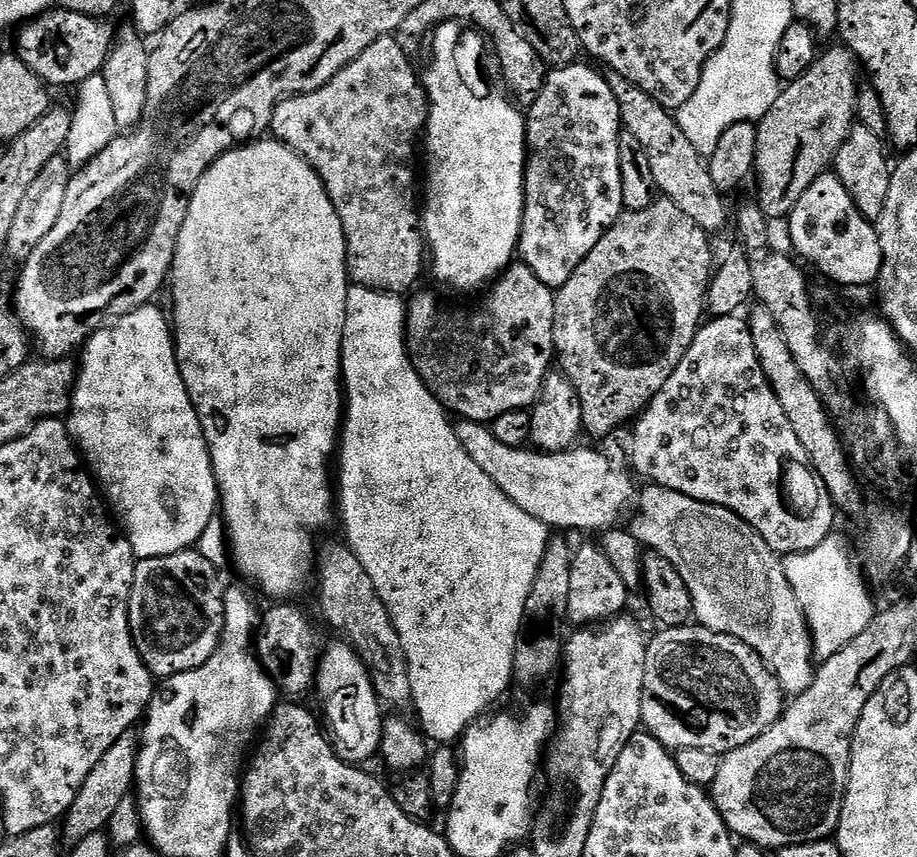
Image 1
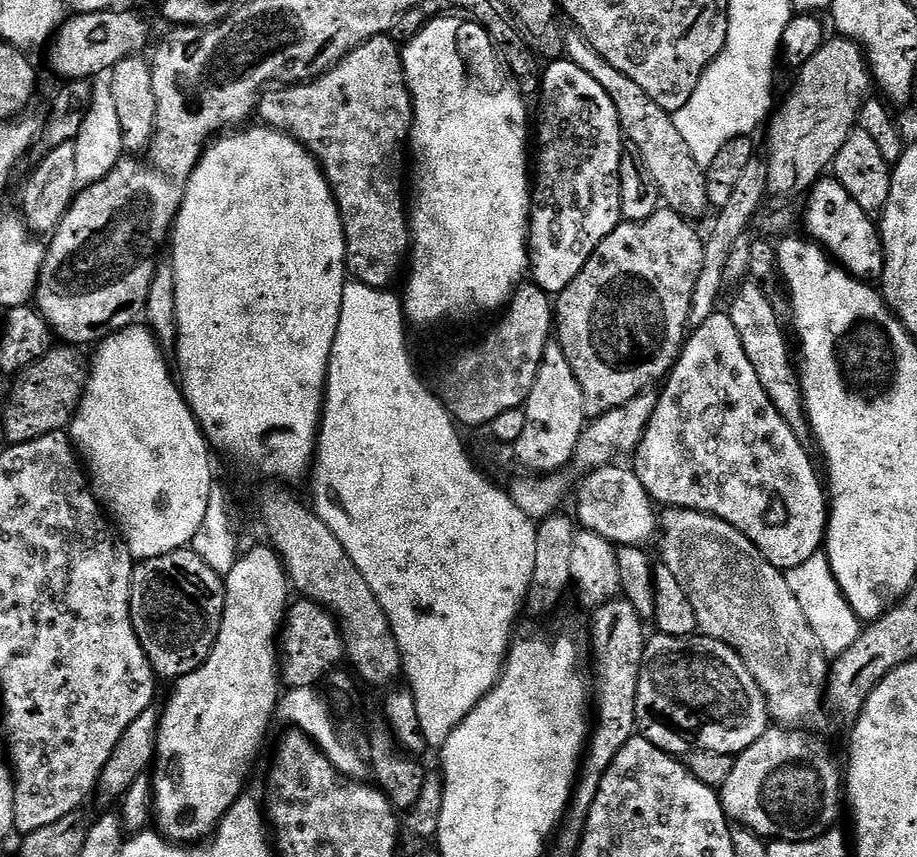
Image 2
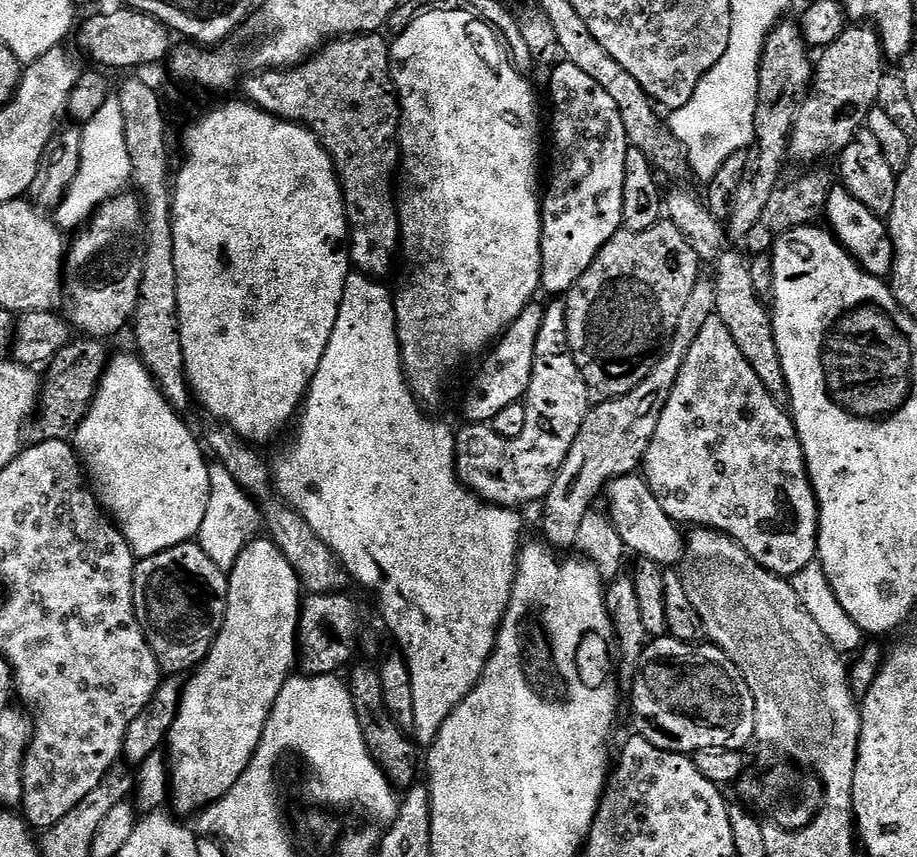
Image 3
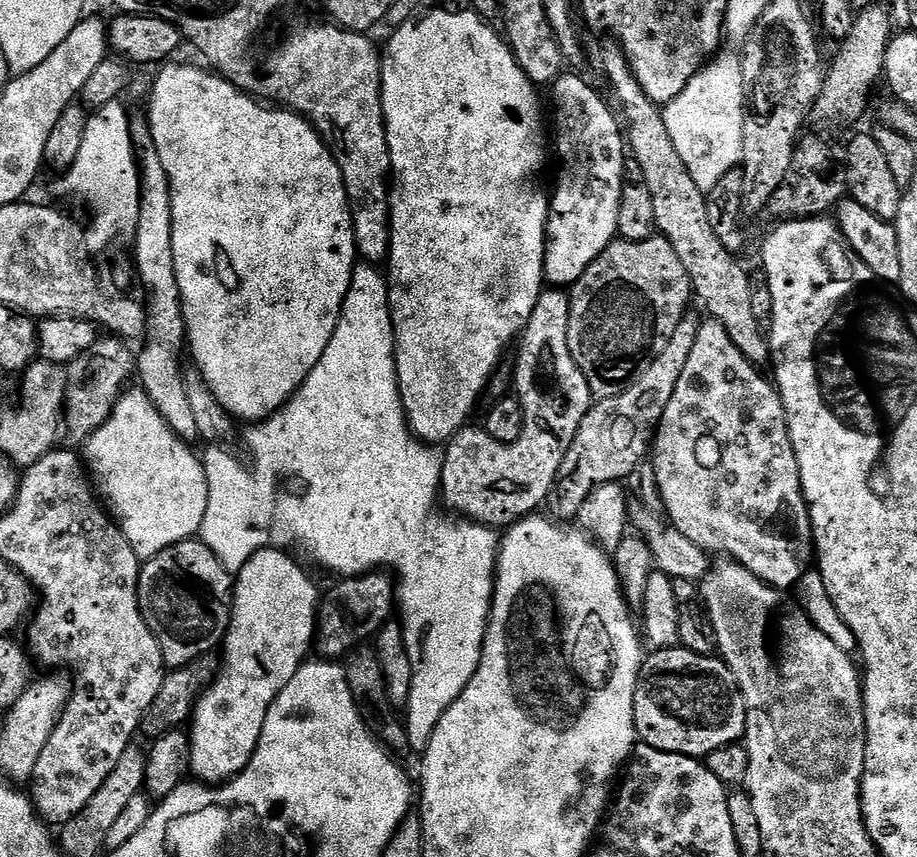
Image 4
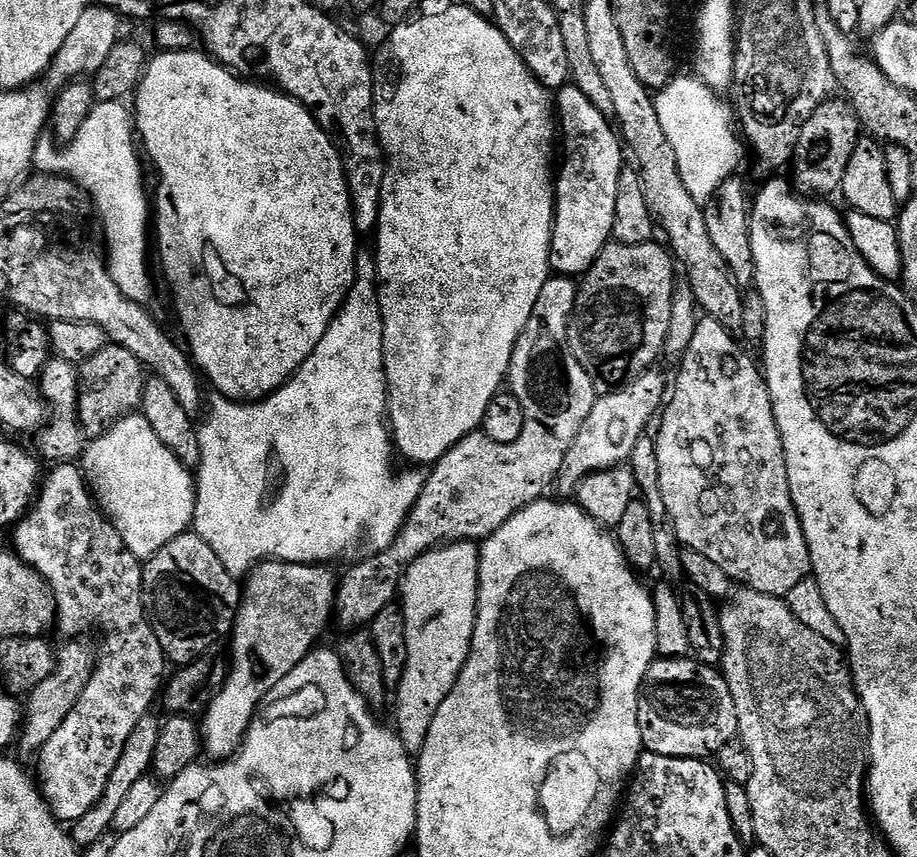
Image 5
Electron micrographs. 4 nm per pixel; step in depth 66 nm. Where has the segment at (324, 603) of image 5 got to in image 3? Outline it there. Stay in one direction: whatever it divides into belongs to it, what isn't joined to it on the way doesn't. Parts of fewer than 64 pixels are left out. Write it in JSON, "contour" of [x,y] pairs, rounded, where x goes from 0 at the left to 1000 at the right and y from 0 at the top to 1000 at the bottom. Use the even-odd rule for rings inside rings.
{"contour":[[[296,628],[274,630],[249,669],[249,711],[233,754],[217,779],[204,790],[196,827],[181,865],[185,883],[185,929],[197,953],[236,937],[264,908],[290,852],[294,828],[325,775],[329,687],[323,666]]]}

